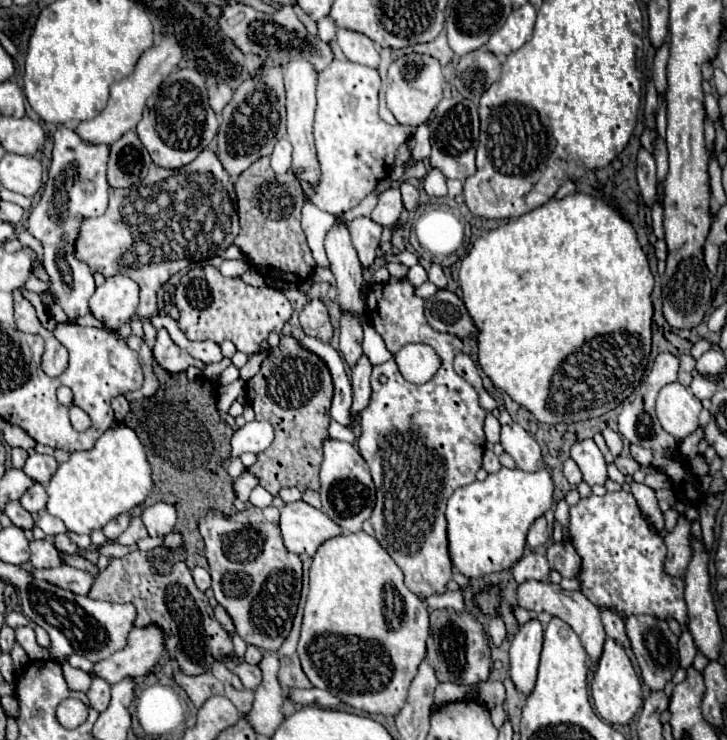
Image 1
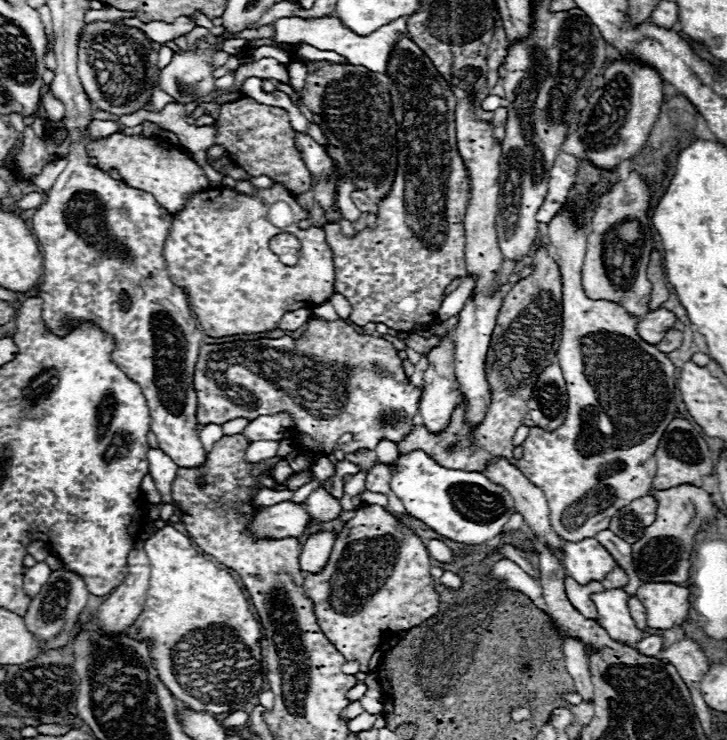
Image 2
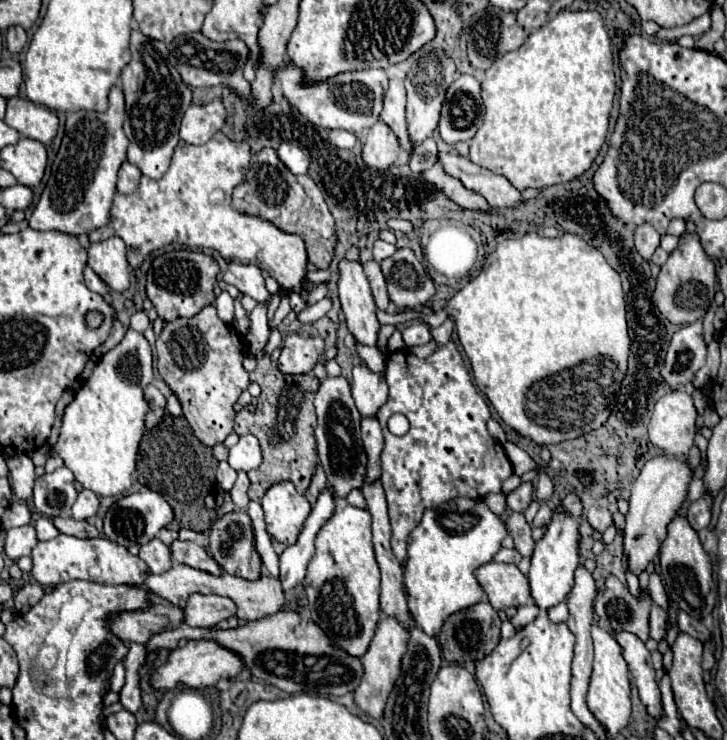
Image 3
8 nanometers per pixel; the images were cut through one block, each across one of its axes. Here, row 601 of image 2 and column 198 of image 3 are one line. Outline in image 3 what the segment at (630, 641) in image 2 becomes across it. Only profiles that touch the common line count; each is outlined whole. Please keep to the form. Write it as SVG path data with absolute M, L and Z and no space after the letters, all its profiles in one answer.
M194 594L188 598L184 606L186 622L192 628L210 628L230 616L236 616L234 600L226 600L226 596L214 594Z

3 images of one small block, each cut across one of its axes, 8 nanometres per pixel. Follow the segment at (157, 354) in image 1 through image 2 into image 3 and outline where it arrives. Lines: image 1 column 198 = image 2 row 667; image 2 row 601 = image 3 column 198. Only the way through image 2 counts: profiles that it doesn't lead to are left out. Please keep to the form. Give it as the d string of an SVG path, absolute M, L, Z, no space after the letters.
M214 304L202 308L202 312L190 320L178 318L166 322L156 340L158 374L180 400L182 414L192 426L196 438L206 446L224 442L224 438L232 432L232 406L250 382L248 372L242 366L246 352L244 336L218 318Z

